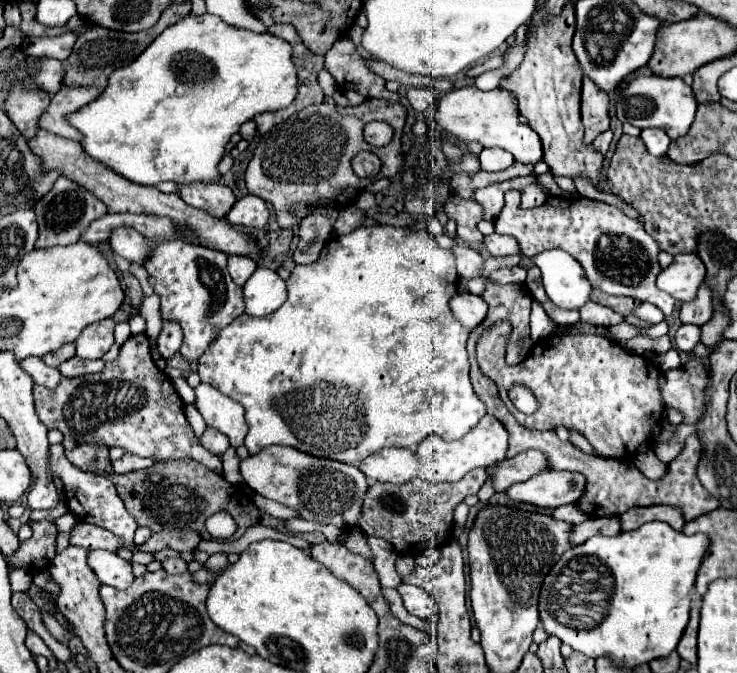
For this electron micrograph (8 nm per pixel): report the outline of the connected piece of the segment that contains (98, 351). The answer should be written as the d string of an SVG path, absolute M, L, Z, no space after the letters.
M104 319L88 325L76 339L76 355L82 359L100 359L114 343L114 321Z

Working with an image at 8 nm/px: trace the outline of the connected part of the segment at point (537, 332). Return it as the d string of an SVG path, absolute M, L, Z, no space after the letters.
M536 299L532 301L532 321L530 321L530 327L532 327L532 335L530 335L532 341L538 341L538 339L550 335L552 329L556 327L556 325L546 317L546 313L544 313L542 307L536 303Z

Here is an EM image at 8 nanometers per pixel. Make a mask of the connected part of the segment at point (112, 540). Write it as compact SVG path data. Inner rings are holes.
M80 521L72 529L70 543L78 547L86 547L86 549L98 547L98 549L108 549L108 551L118 551L124 547L124 543L120 543L120 539L116 539L116 535L112 535L108 529L102 529L84 521Z

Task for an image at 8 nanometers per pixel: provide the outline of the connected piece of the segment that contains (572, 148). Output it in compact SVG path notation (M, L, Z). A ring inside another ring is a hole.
M568 2L556 19L544 19L544 23L530 27L524 61L516 71L512 71L512 75L508 75L508 79L500 81L500 87L516 93L520 115L526 117L530 127L540 135L544 161L550 171L564 177L588 177L592 185L598 185L604 155L592 145L584 143L584 127L580 121L582 71L572 51L575 22L574 5Z

